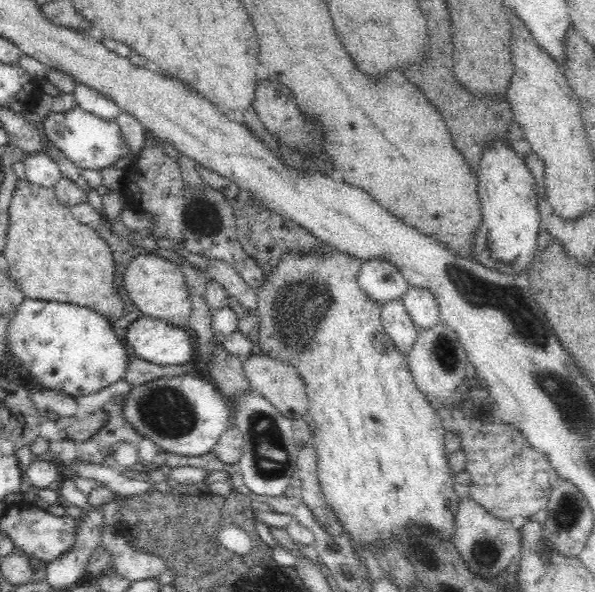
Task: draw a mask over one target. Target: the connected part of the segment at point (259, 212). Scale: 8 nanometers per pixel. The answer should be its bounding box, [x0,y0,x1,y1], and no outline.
[196,163,322,278]

